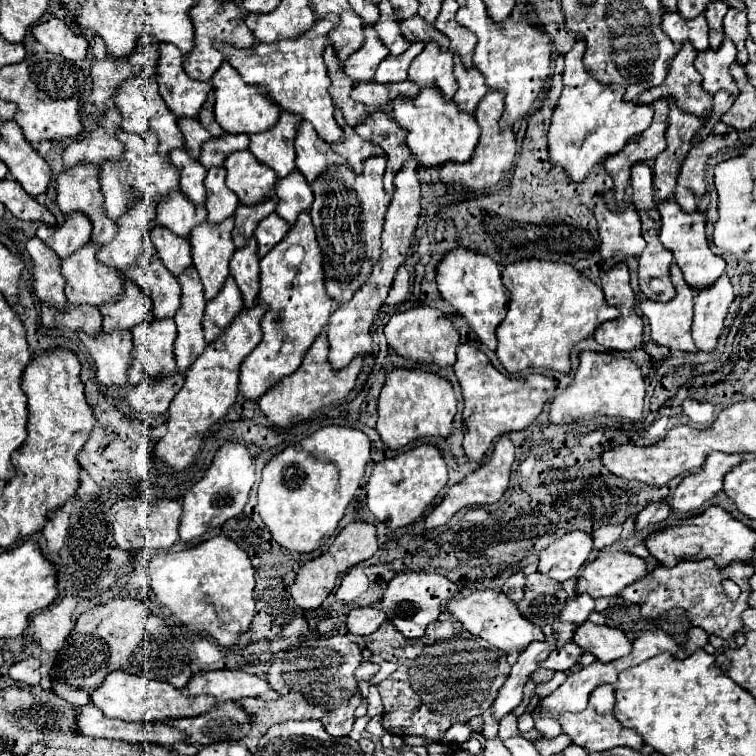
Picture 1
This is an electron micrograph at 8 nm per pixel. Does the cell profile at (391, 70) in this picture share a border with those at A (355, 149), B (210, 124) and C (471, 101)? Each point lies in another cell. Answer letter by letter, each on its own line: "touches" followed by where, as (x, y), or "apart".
A: apart
B: apart
C: apart

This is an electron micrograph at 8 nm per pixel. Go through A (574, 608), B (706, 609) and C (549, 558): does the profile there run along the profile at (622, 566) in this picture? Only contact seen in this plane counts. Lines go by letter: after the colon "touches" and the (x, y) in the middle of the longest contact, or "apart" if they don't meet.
A: touches (586, 594)
B: touches (632, 584)
C: touches (583, 566)

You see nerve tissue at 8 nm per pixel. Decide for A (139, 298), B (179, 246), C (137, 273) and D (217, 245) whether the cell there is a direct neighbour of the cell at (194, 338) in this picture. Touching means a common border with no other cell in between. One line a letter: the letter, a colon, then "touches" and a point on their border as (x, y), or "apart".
A: apart
B: touches (184, 271)
C: touches (180, 297)
D: touches (200, 282)

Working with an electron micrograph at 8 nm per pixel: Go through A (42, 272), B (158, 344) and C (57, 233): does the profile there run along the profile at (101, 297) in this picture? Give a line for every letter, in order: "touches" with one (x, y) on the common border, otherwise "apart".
A: touches (65, 283)
B: apart
C: touches (75, 252)

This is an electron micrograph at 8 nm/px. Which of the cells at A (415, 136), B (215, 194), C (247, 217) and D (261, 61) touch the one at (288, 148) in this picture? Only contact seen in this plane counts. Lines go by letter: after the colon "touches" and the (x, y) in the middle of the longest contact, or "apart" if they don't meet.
A: apart
B: apart
C: apart
D: touches (293, 114)

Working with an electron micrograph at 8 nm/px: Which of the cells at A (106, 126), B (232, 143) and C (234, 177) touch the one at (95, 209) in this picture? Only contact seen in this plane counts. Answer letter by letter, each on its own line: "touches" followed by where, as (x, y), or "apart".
A: touches (81, 164)
B: apart
C: apart

